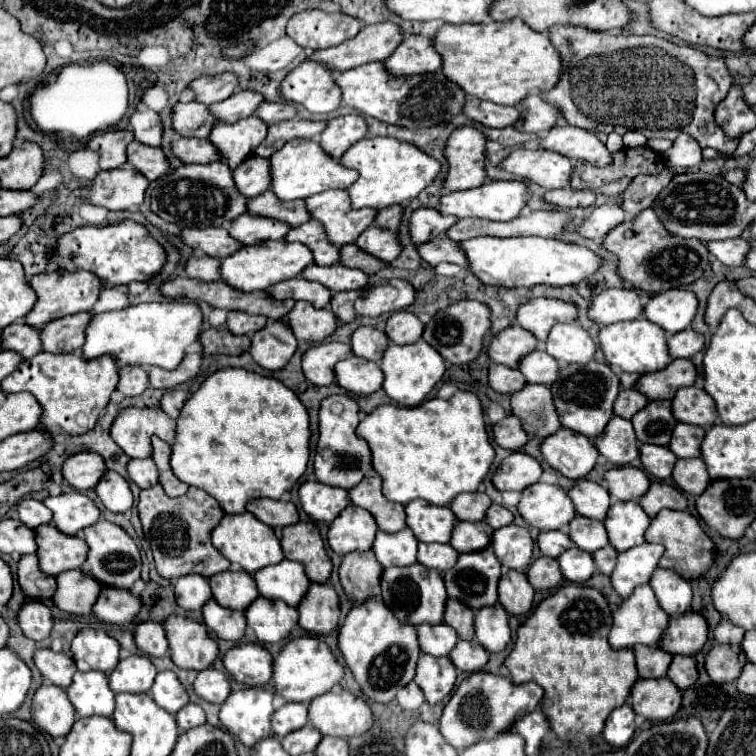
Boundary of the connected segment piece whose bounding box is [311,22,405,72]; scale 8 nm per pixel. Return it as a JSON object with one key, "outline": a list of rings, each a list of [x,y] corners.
{"outline":[[[379,22],[363,26],[353,40],[345,40],[335,48],[315,52],[311,58],[343,72],[367,62],[387,60],[395,52],[395,48],[403,42],[403,36],[405,32],[401,26],[393,22]]]}

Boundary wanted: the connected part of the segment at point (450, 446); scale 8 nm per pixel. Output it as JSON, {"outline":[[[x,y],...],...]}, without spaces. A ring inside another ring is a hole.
{"outline":[[[463,390],[455,392],[455,396],[451,396],[449,400],[431,398],[413,408],[405,408],[397,404],[381,404],[359,422],[357,436],[369,444],[373,470],[383,480],[385,498],[401,504],[407,504],[411,500],[425,496],[421,500],[427,500],[437,506],[447,506],[457,494],[475,492],[479,482],[489,472],[489,466],[495,456],[485,430],[481,402],[477,394],[463,392]]]}

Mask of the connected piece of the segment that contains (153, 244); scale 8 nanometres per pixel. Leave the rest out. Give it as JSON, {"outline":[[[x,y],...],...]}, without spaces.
{"outline":[[[123,220],[109,226],[83,226],[59,240],[59,252],[55,252],[61,270],[89,270],[105,284],[129,284],[133,280],[145,282],[161,272],[167,254],[163,246],[149,234],[143,224]]]}

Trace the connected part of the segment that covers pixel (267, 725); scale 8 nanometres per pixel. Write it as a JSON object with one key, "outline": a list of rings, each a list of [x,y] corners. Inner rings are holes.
{"outline":[[[245,688],[231,692],[221,704],[219,720],[229,734],[239,738],[245,746],[253,746],[257,740],[273,736],[271,702],[273,694],[265,688]]]}

